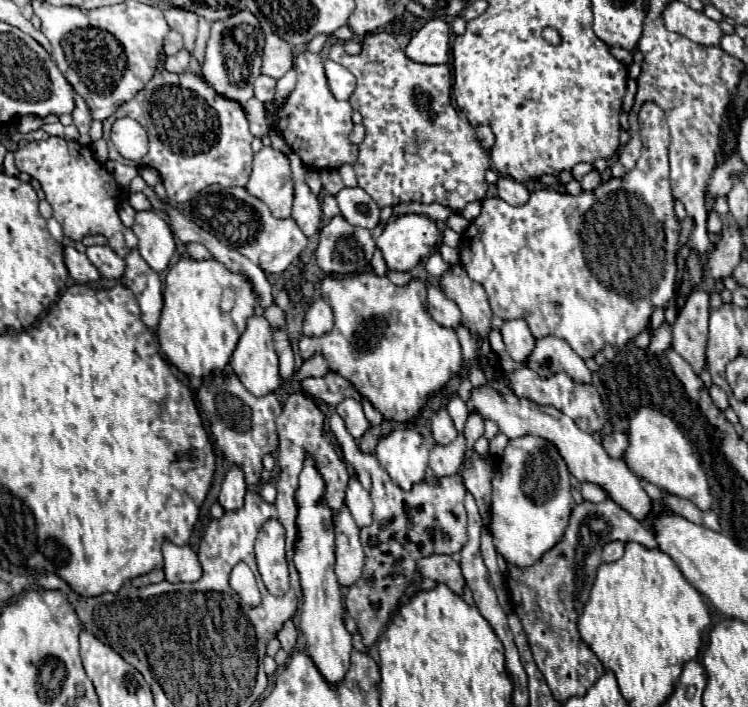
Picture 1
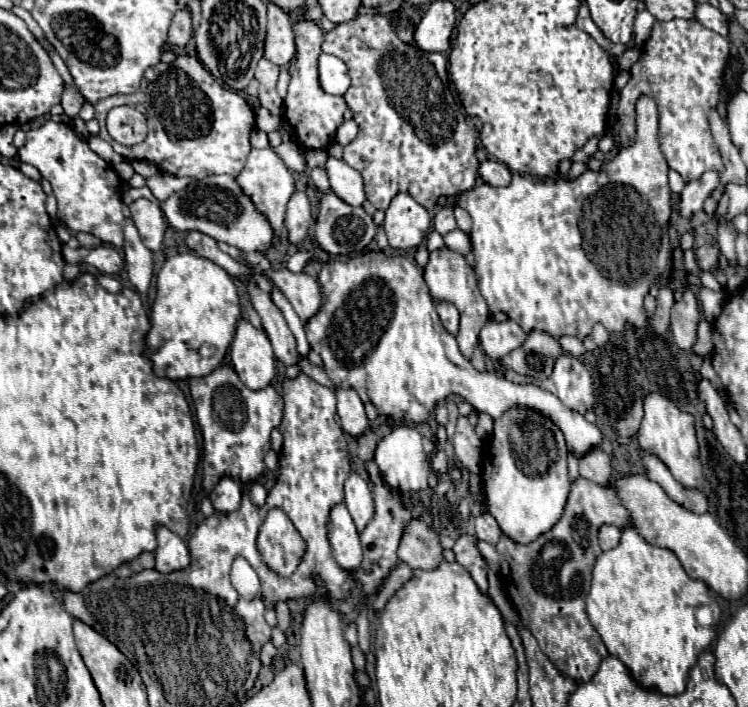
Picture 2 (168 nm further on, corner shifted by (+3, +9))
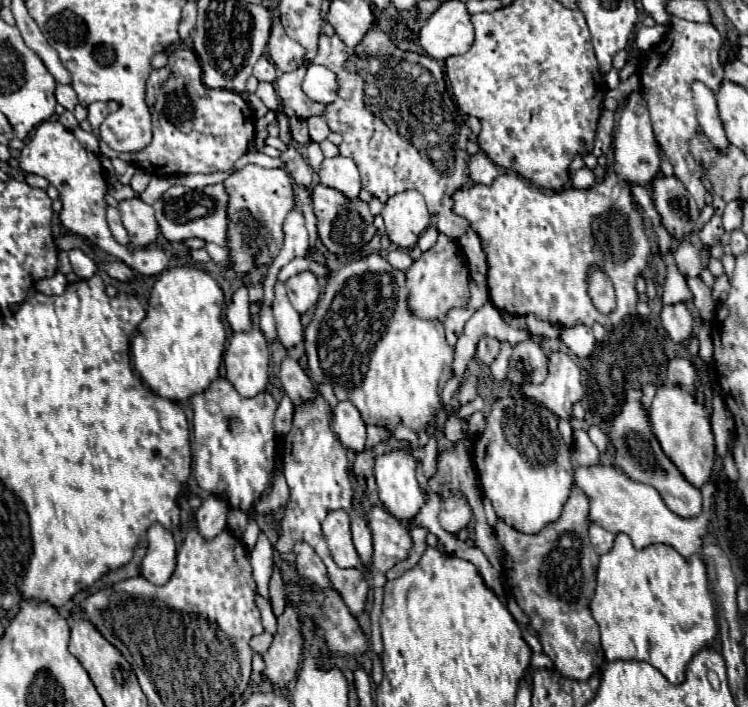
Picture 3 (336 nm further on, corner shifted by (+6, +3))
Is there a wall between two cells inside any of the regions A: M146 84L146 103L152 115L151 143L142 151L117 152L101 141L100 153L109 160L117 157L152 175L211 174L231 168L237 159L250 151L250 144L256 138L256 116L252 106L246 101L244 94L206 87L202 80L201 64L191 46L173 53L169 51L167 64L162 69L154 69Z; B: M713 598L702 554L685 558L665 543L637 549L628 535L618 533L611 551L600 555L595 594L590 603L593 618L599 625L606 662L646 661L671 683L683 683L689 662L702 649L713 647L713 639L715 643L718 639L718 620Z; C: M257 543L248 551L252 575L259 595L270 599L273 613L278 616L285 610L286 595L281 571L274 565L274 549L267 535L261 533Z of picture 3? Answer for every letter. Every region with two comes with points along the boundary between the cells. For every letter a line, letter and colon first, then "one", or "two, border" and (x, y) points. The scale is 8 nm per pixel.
A: one
B: one
C: two, border (274, 565), (267, 583), (270, 598)

